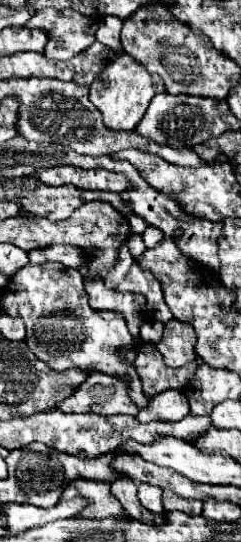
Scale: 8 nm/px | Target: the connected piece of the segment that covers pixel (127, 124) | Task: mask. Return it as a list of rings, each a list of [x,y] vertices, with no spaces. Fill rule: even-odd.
[[[119,53],[111,61],[111,65],[107,65],[103,73],[99,73],[99,77],[91,83],[91,89],[89,89],[89,97],[95,103],[95,107],[101,111],[103,123],[115,131],[133,131],[135,125],[143,119],[151,97],[157,93],[165,93],[165,85],[161,77],[151,75],[129,53]]]

